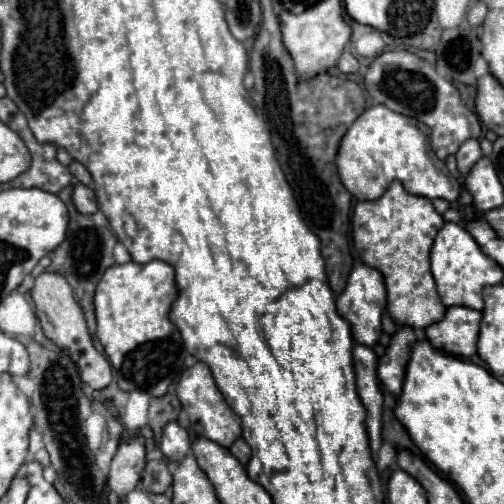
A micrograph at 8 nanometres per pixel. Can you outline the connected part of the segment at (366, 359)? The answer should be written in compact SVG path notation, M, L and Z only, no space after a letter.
M355 344L353 362L357 374L357 390L367 410L365 424L367 424L371 454L373 458L377 458L375 454L381 448L381 406L383 406L383 394L379 390L379 380L377 380L377 356L371 348Z

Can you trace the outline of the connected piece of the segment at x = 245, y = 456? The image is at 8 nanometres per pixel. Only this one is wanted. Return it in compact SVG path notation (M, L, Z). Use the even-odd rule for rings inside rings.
M239 436L231 446L229 446L229 452L245 466L247 464L247 460L249 460L249 456L251 456L251 448L247 446L247 442Z

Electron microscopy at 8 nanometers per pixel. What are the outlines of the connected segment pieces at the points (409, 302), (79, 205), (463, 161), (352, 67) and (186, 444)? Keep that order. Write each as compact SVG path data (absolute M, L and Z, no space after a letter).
M395 180L381 198L373 202L357 202L357 206L353 208L351 222L353 222L353 246L355 246L357 258L363 264L369 264L369 268L377 268L385 278L389 316L397 324L411 326L411 328L427 328L429 324L441 320L445 316L445 306L437 294L435 280L429 270L429 250L431 250L435 234L443 226L443 218L435 212L435 208L431 206L431 200L409 194L403 188L403 184Z
M77 184L73 188L73 204L75 208L81 212L81 214L93 214L97 212L97 200L95 200L95 194L91 188L87 188L85 184Z
M475 138L465 140L465 144L461 144L461 148L457 150L455 158L457 158L457 168L461 174L467 174L471 170L471 166L483 156L483 150L479 146L479 142Z
M343 52L341 58L339 58L337 68L339 68L341 74L355 74L355 72L359 72L361 64L359 64L359 60L351 52Z
M179 422L165 424L159 448L169 462L179 462L191 452L191 438Z

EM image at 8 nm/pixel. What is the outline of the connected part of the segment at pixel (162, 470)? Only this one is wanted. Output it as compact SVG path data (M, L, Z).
M149 460L143 474L141 474L141 480L143 480L145 490L153 492L153 494L167 492L167 488L173 482L169 466L167 466L165 460Z

